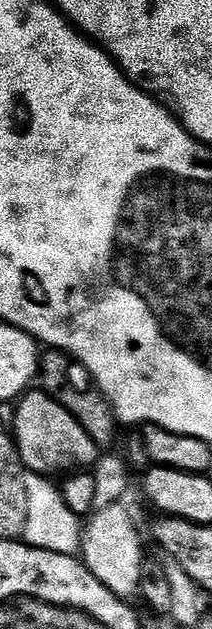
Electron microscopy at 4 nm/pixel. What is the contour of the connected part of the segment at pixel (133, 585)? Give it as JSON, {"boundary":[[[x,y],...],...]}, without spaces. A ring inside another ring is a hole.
{"boundary":[[[124,503],[96,509],[87,518],[82,529],[82,560],[98,579],[98,583],[105,585],[114,596],[132,599],[139,594],[146,554],[140,546],[140,533]]]}

